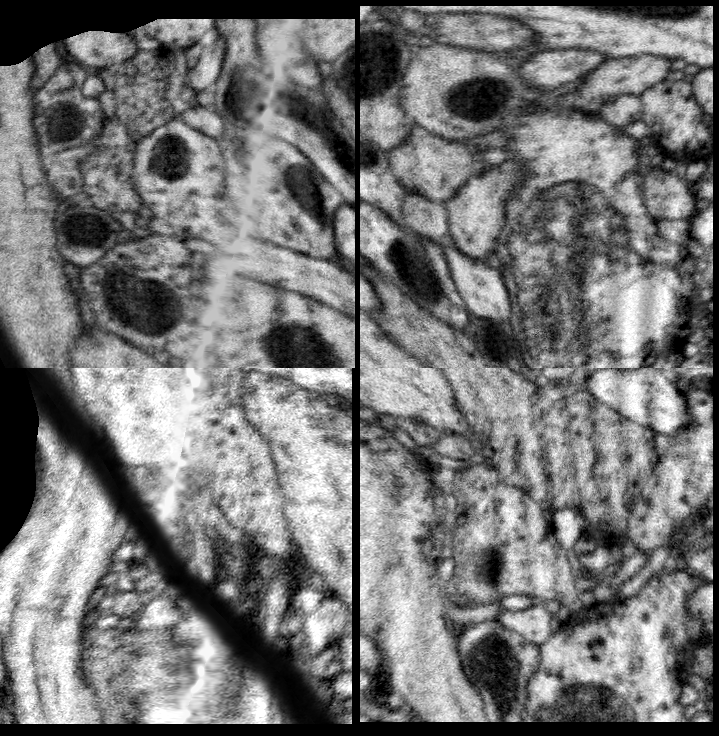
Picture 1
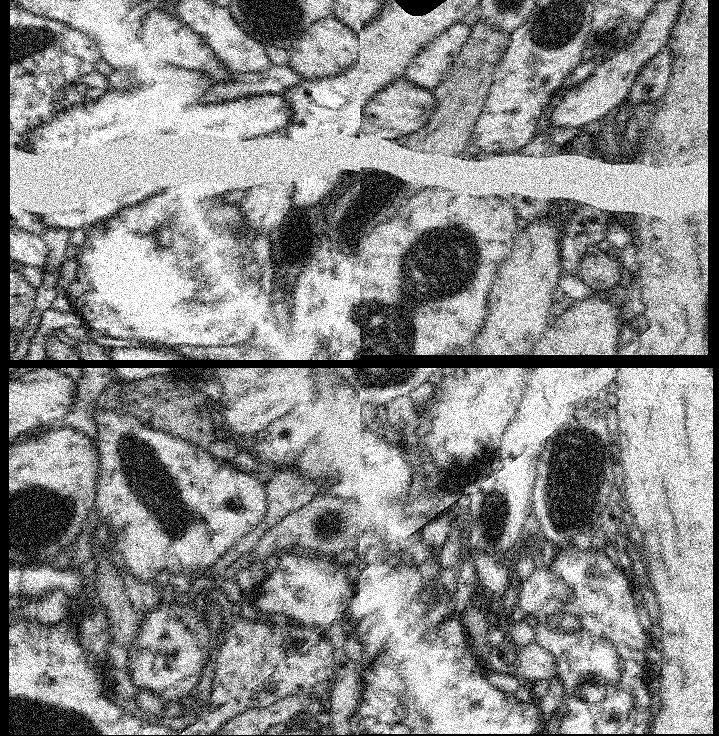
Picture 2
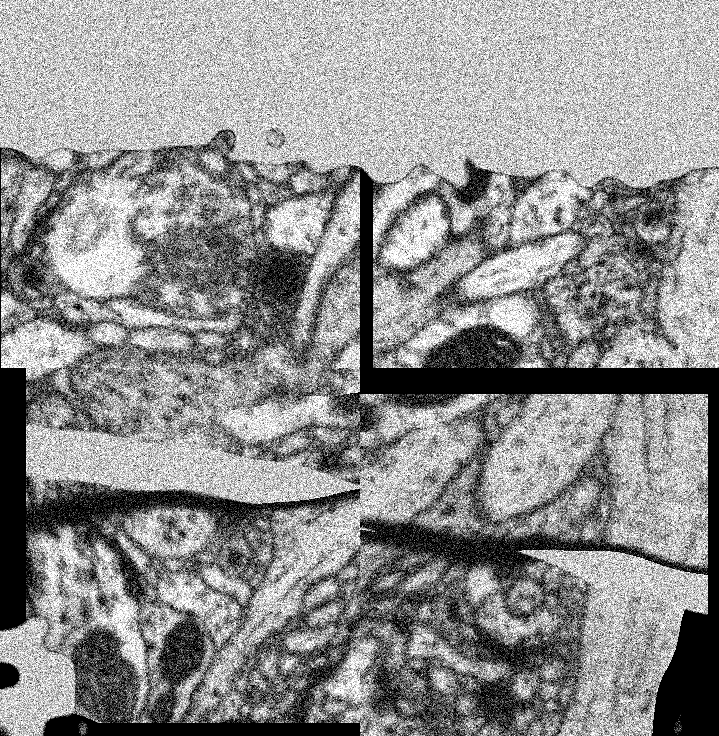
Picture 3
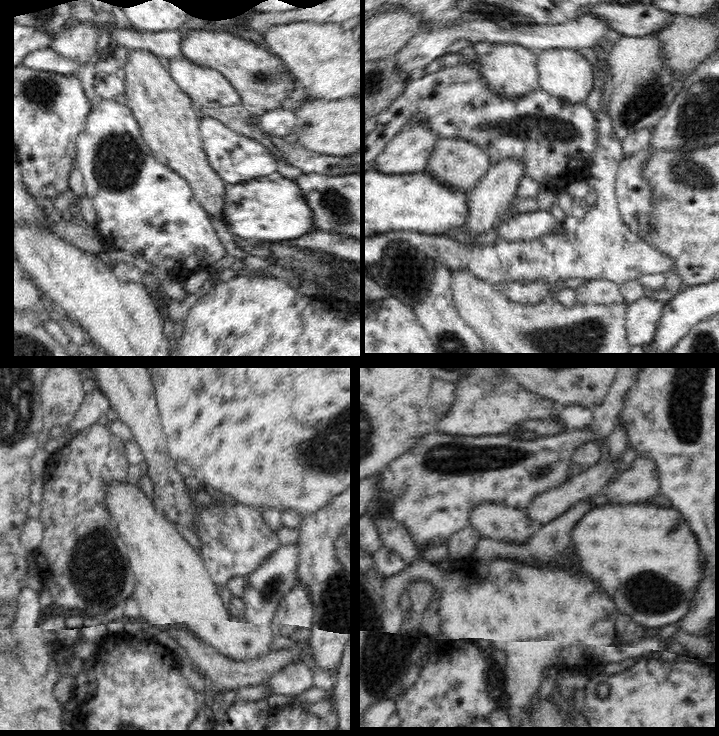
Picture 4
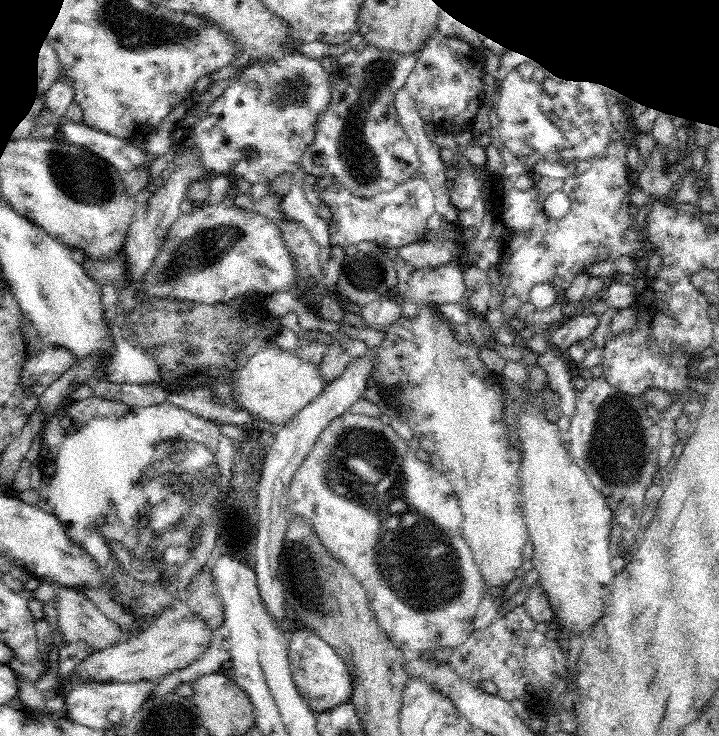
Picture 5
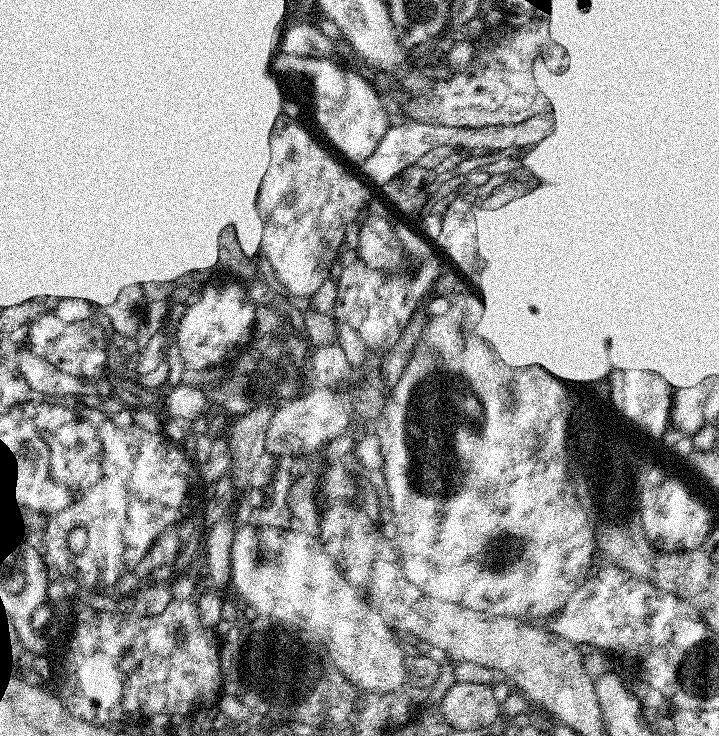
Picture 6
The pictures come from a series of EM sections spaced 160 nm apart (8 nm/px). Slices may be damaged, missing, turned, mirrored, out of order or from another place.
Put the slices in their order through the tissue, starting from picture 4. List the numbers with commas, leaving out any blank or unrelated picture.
4, 6, 2, 5, 3, 1

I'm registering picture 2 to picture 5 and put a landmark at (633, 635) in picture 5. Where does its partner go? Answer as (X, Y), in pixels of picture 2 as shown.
(680, 275)

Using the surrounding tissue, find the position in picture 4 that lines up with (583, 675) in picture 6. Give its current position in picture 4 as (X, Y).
(114, 282)

